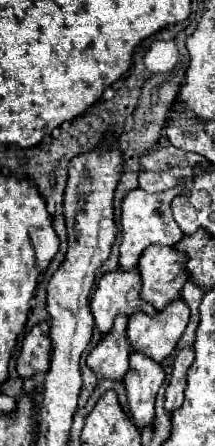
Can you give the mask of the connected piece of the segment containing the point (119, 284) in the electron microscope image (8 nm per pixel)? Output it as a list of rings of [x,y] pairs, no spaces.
[[[118,270],[118,272],[104,274],[100,278],[90,308],[94,314],[96,328],[102,334],[108,334],[112,330],[114,318],[120,314],[132,316],[136,312],[146,312],[146,314],[156,312],[148,302],[144,302],[138,296],[140,286],[142,284],[140,284],[138,270],[130,270],[130,272]]]

